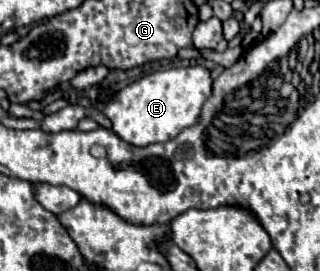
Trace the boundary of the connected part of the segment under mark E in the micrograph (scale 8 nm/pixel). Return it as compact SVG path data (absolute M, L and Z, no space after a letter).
M201 65L173 67L155 71L123 87L109 101L101 101L99 111L111 121L113 133L135 147L163 143L177 137L183 129L201 121L201 107L211 97L211 77Z

